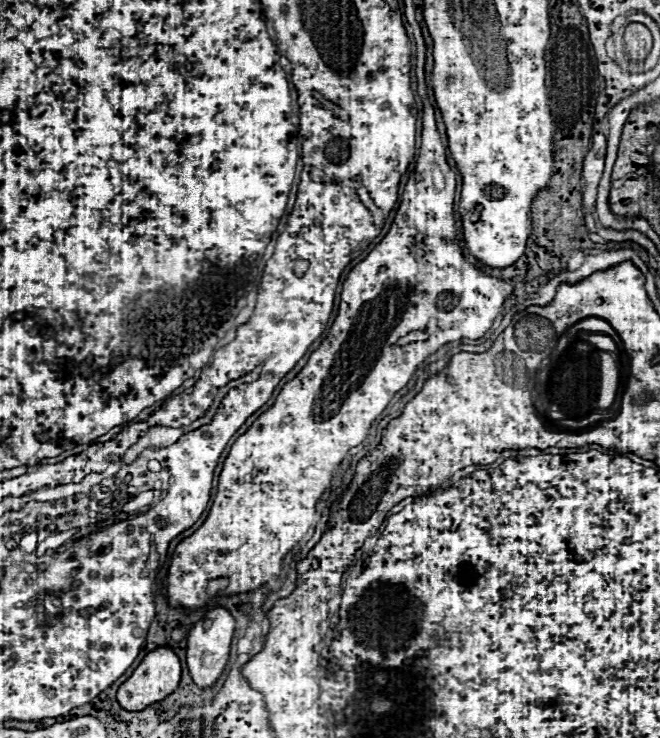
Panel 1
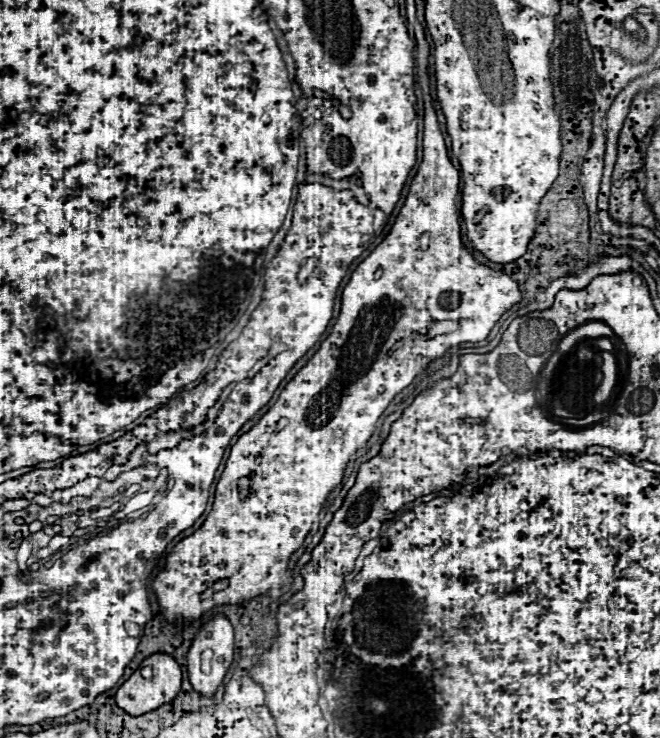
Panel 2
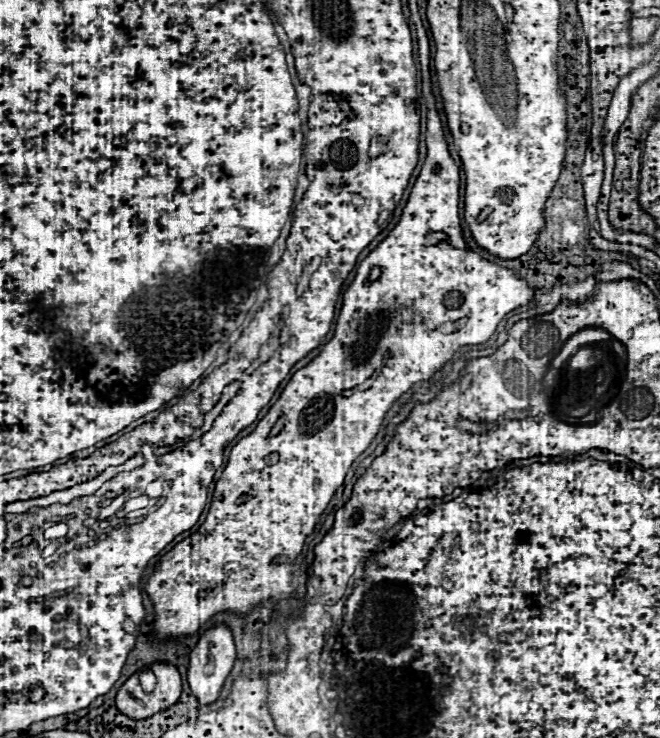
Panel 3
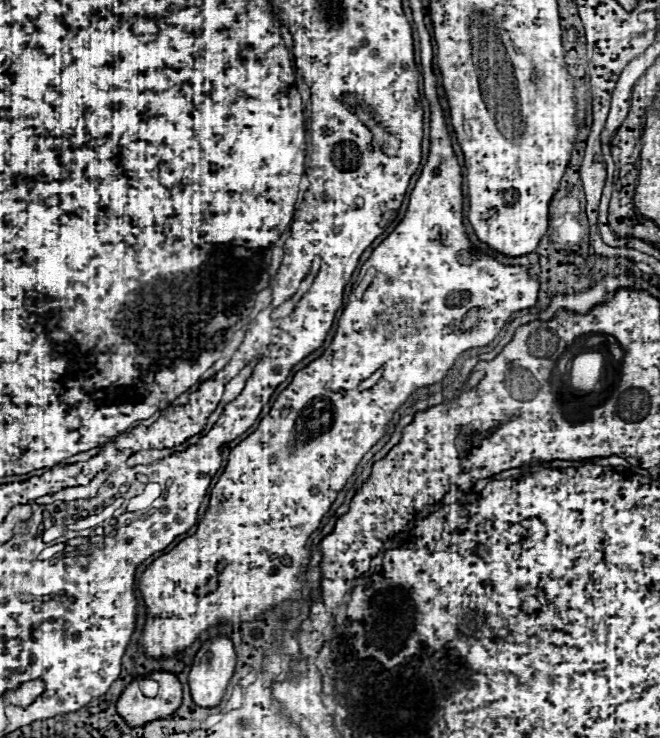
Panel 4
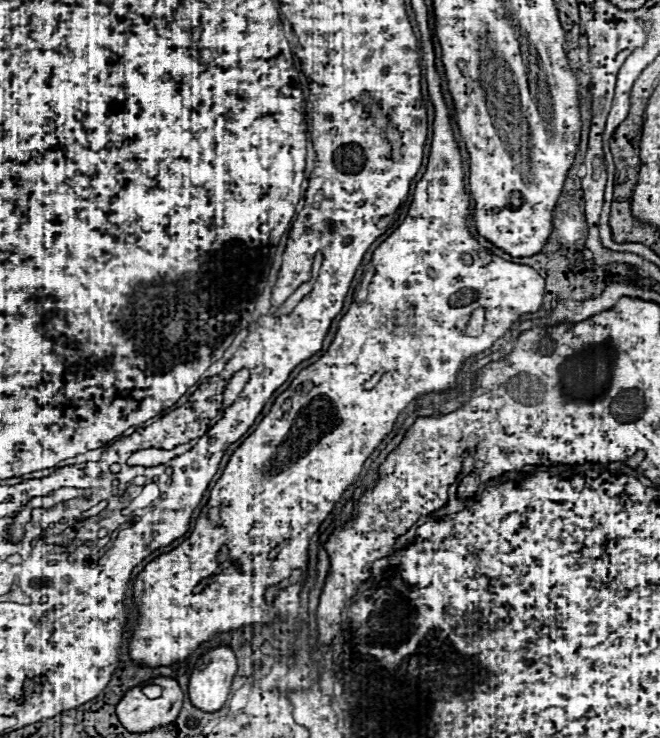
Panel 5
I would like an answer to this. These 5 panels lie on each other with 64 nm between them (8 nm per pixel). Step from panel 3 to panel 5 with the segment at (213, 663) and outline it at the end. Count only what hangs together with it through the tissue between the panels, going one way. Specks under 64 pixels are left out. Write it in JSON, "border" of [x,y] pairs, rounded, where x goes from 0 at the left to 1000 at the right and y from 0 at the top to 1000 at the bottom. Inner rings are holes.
{"border":[[[327,875],[306,883],[285,927],[291,954],[309,965],[333,962],[345,946],[355,913],[358,889],[348,875]]]}

